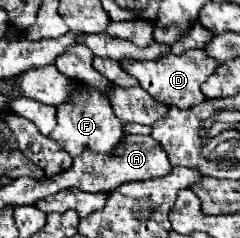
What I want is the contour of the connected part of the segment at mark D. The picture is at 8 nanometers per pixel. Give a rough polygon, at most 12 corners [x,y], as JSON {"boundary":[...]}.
{"boundary":[[204,50],[120,62],[160,104],[192,108],[218,62]]}

